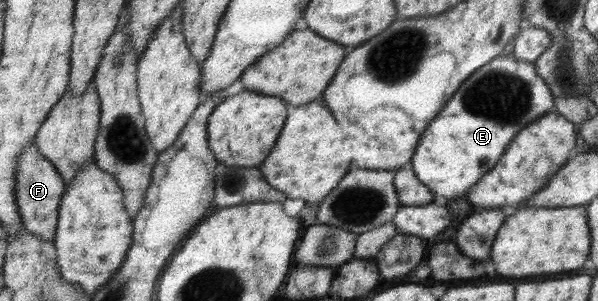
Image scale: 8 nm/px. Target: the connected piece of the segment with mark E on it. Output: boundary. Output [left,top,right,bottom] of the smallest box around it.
[415,55,556,200]

